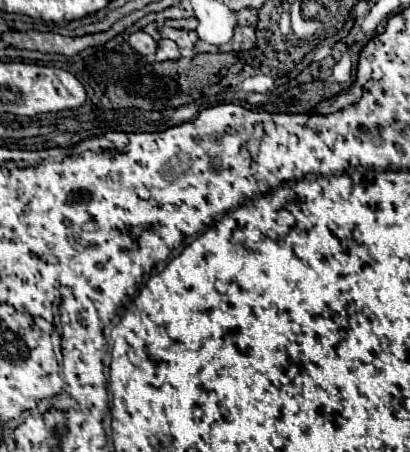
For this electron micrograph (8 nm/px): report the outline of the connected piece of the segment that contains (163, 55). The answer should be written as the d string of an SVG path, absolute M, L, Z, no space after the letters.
M158 40L158 48L156 48L156 60L176 60L180 58L178 54L178 46L172 40Z

